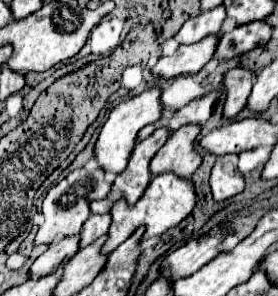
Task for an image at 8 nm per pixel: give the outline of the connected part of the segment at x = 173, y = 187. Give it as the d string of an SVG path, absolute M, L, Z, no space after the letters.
M173 173L153 177L149 187L145 189L143 197L133 207L129 207L125 201L119 201L117 205L113 205L113 209L111 209L113 221L111 221L111 227L107 231L107 241L101 247L101 255L105 255L105 253L109 255L121 241L125 241L141 225L147 227L143 239L163 235L167 229L179 225L193 211L193 205L195 205L195 189L193 189L193 183L189 179L179 179Z

